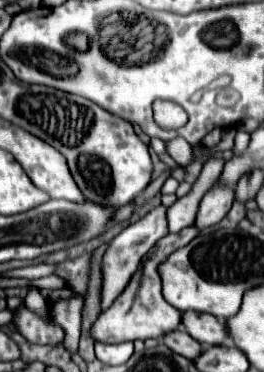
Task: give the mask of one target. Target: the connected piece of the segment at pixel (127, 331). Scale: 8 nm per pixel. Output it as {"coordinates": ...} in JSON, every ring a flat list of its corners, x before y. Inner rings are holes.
{"coordinates":[[195,226,183,228,179,234,167,234,165,238,161,238,155,248,149,250,147,260,143,264,143,280,141,280,141,288,135,296,135,300,131,304,127,304,125,294,119,296,113,306,109,310,105,310,103,314,99,314,99,318,93,324,93,338,105,344,115,344,115,342,127,342,127,340,147,340,147,338,163,338,165,334,179,330,181,322,183,322,183,314,173,308,161,294,161,276,159,276,159,266,165,262,165,258,169,258,171,252,187,246,187,242,191,242,197,236,199,230,195,230]]}

